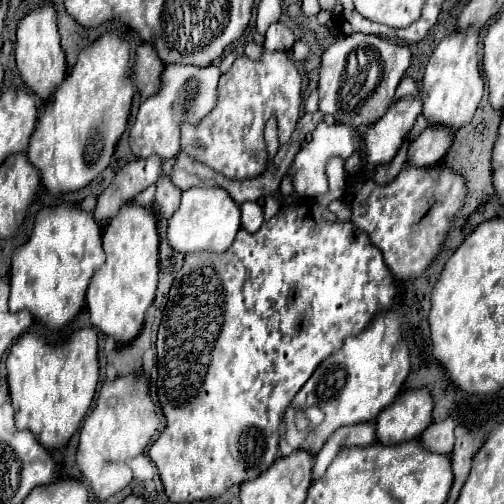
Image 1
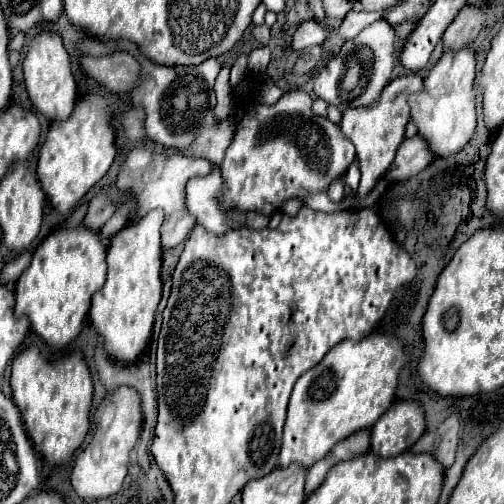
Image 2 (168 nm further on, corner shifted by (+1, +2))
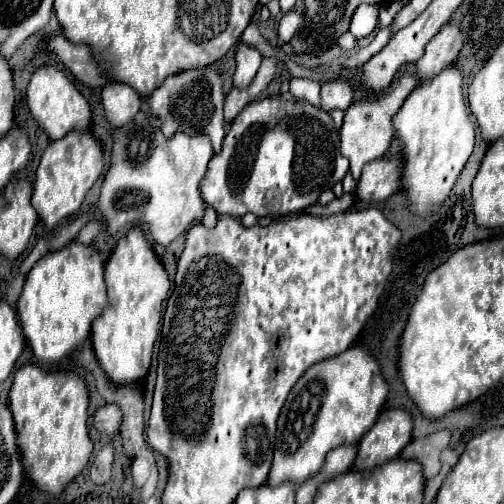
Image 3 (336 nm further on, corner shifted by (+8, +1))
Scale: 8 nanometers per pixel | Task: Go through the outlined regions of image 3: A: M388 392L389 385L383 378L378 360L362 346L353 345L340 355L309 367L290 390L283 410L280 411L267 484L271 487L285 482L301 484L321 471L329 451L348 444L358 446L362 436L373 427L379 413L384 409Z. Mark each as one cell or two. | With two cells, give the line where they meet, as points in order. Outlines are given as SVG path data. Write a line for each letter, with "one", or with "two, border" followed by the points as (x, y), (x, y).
A: one

